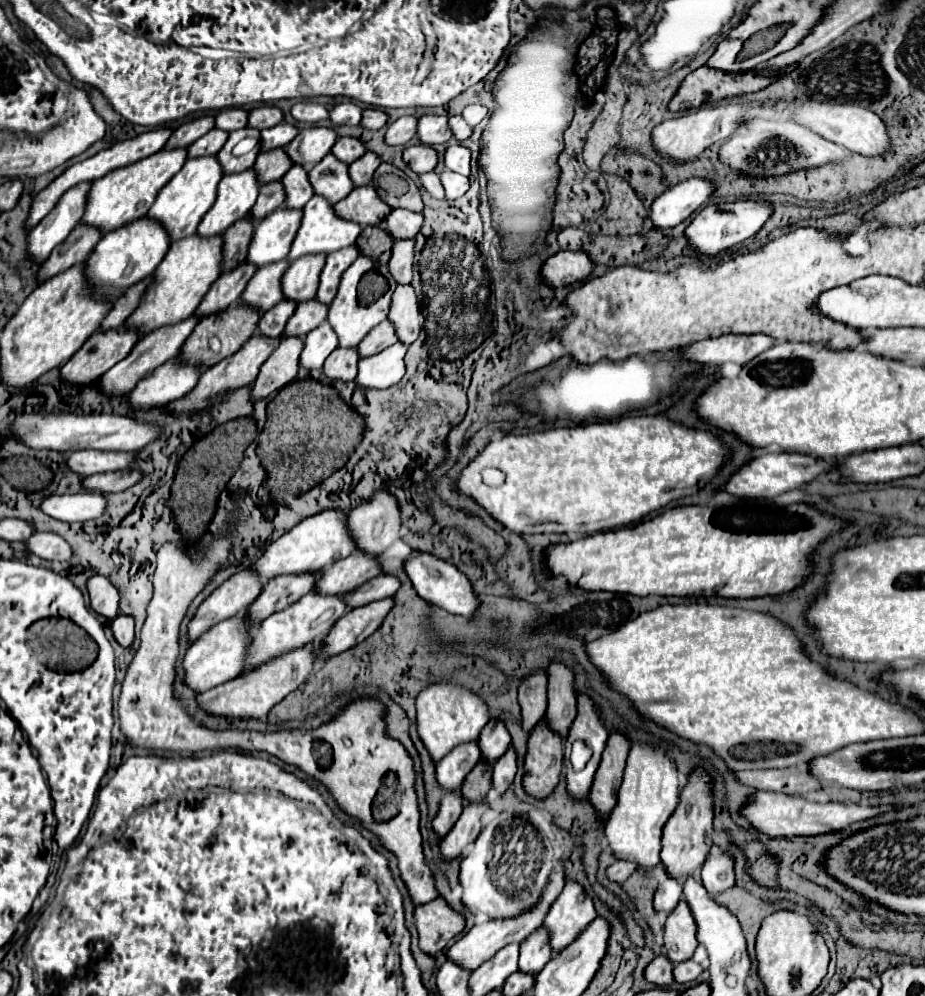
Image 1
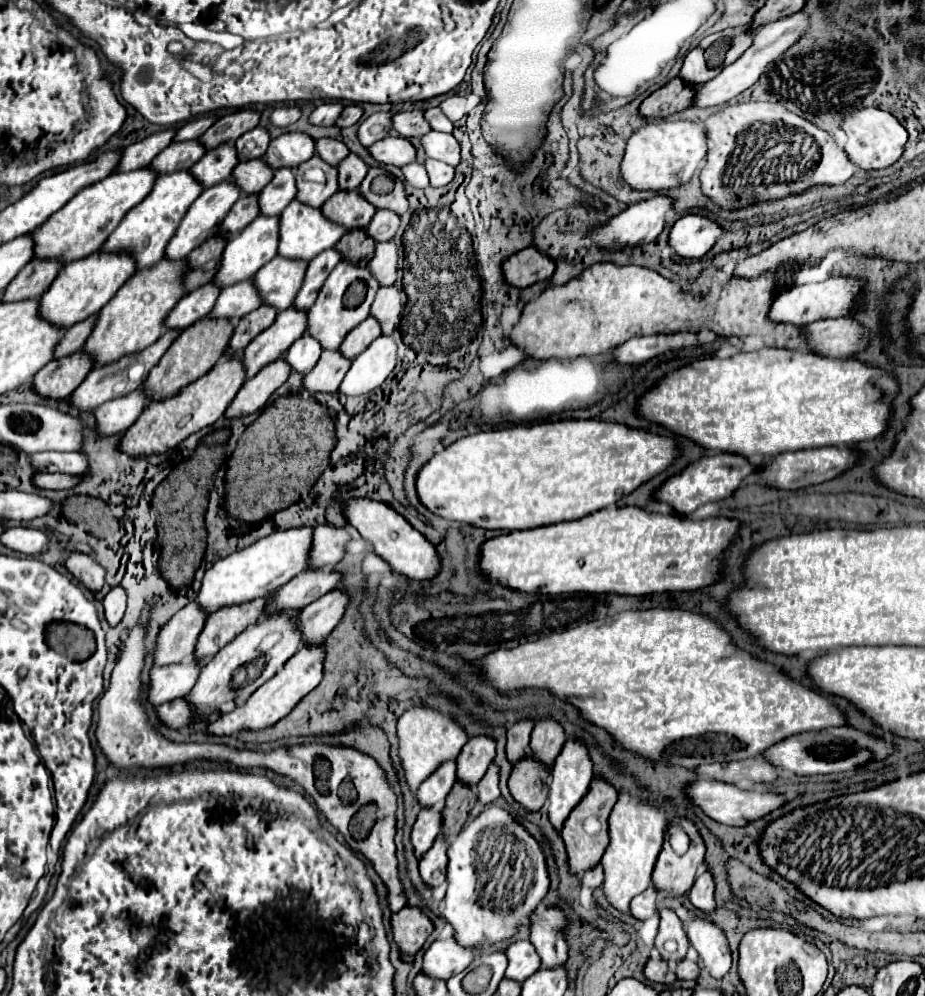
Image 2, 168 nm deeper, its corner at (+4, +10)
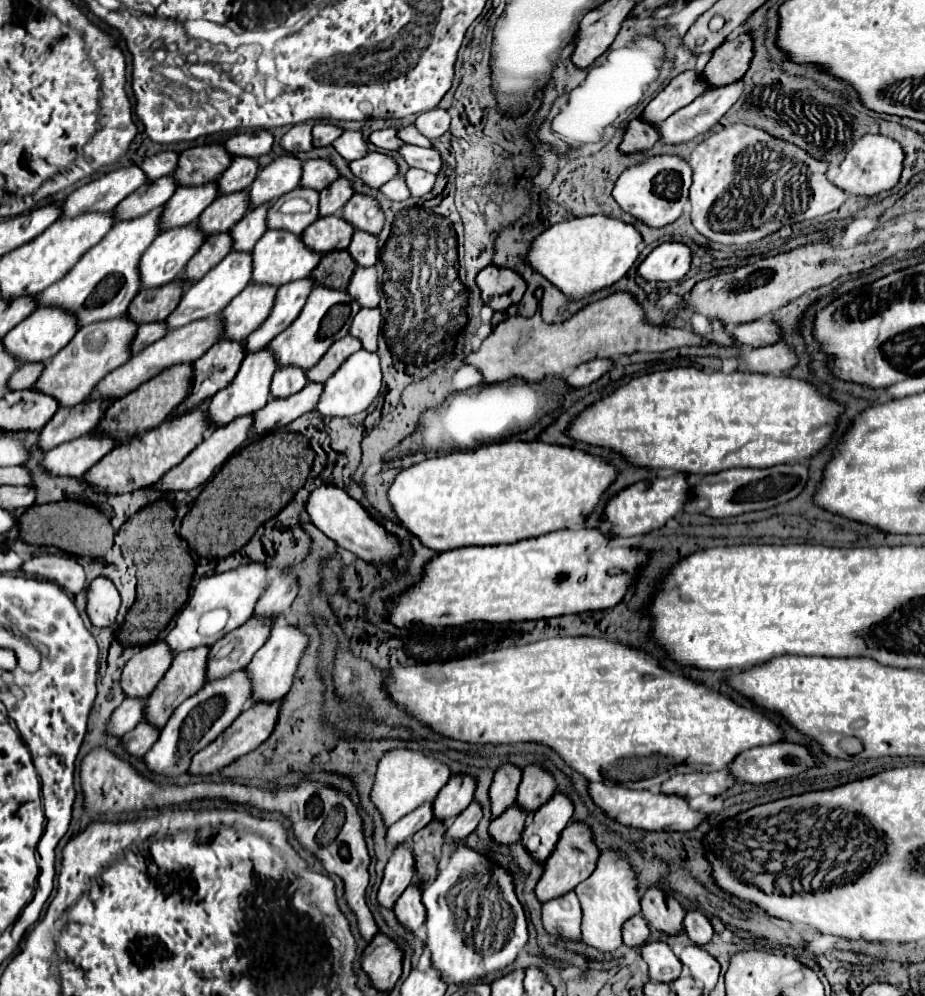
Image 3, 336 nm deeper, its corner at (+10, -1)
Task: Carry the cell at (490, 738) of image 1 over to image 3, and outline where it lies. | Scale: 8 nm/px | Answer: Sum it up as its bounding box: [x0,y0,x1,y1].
[434,773,476,825]

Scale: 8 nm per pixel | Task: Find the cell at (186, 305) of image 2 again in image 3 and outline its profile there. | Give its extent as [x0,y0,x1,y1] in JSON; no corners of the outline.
[132,321,168,353]

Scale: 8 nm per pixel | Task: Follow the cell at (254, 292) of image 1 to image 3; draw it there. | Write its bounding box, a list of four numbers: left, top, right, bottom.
[90,315,224,399]

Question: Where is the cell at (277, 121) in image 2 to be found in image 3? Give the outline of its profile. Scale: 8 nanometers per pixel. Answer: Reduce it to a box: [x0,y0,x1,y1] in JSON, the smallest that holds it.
[226,129,274,157]

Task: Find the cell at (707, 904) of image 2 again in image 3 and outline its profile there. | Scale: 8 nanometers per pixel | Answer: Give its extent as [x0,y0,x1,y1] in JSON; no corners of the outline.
[684,909,714,945]

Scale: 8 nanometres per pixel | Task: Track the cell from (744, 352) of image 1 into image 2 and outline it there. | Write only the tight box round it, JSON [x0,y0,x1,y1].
[612,332,700,364]

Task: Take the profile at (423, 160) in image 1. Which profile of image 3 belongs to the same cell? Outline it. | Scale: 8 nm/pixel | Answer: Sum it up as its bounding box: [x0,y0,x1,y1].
[350,151,398,187]

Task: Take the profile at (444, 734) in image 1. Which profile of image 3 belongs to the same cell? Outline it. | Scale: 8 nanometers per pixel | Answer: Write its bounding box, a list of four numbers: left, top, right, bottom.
[372,747,450,825]

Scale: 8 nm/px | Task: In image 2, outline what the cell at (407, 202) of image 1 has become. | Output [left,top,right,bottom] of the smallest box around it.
[360,182,408,214]

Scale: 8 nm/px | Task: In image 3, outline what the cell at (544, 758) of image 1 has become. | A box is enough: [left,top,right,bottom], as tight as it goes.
[490,805,530,843]

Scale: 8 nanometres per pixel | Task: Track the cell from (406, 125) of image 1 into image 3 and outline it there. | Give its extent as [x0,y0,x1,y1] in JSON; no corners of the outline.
[332,131,368,161]

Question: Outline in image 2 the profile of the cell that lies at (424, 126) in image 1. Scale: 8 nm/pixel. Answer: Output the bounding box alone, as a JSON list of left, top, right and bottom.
[392,110,430,138]

